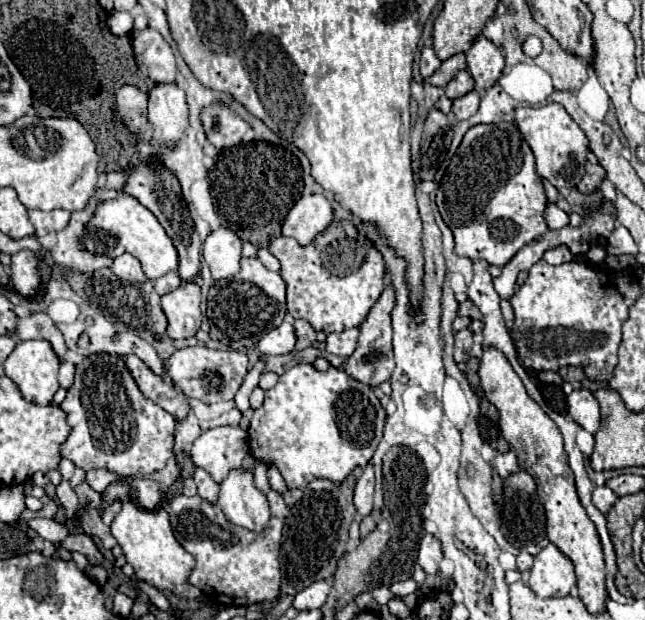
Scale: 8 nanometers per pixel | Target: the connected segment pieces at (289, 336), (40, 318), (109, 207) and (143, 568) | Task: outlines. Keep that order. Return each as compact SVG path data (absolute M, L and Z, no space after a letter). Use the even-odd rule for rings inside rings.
M283 322L279 328L273 328L269 334L265 334L259 344L257 344L259 352L263 354L289 354L295 348L295 330L291 324Z
M33 312L33 314L29 314L29 318L17 318L15 332L17 332L19 340L33 340L33 338L49 340L53 344L55 352L59 354L59 358L63 360L63 354L67 350L65 342L63 342L63 334L57 330L53 320L45 312Z
M117 194L115 198L101 202L95 208L89 224L85 226L79 244L83 250L91 254L109 256L111 260L115 260L123 252L133 254L141 262L143 272L147 274L149 280L155 280L167 274L169 270L177 270L177 250L171 238L165 234L157 218L129 194Z
M131 498L123 500L121 512L111 522L111 534L115 536L117 544L123 548L123 554L127 562L135 568L135 576L139 580L159 590L171 590L177 596L183 596L189 600L199 600L203 596L199 588L187 584L187 574L191 572L195 560L175 540L173 530L169 526L169 514L163 506L157 510L145 510L145 508L139 508L137 502L133 502Z

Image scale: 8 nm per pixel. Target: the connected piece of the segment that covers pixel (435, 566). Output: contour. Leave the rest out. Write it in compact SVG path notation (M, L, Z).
M425 534L421 540L421 548L419 548L419 566L427 572L427 574L437 574L439 572L439 562L441 562L443 554L441 554L441 544L433 534Z

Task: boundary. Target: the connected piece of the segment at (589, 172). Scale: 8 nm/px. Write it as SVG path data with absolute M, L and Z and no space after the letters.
M587 162L587 164L585 164L585 176L583 176L583 180L581 180L581 190L583 190L583 194L589 194L589 192L593 192L595 188L599 188L603 178L605 178L605 170L603 170L599 164Z

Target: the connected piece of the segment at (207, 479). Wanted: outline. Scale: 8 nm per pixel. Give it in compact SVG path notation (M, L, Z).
M195 468L195 474L193 474L193 480L197 484L197 490L199 490L199 496L209 500L209 502L215 502L217 500L217 492L219 492L219 484L203 470L203 468Z

